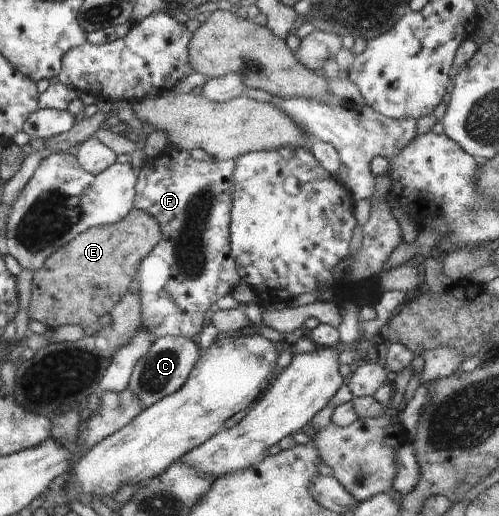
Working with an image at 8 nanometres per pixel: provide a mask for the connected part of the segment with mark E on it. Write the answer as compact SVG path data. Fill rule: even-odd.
M133 208L128 216L110 226L88 229L70 241L65 247L54 251L43 267L34 271L32 297L28 305L28 317L36 325L55 331L64 325L79 325L84 330L86 325L98 325L102 313L110 313L106 303L119 303L128 293L129 284L137 277L139 264L154 250L162 238L160 225L146 211ZM98 277L98 301L102 307L90 309L88 289L96 291ZM86 283L88 287L82 287ZM70 293L70 295L68 295Z

